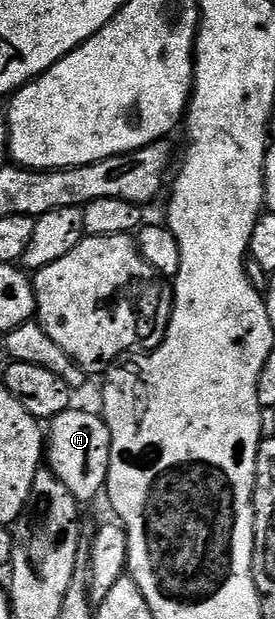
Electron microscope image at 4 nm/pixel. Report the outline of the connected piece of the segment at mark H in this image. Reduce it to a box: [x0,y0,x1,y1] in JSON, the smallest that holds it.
[45,408,111,504]

